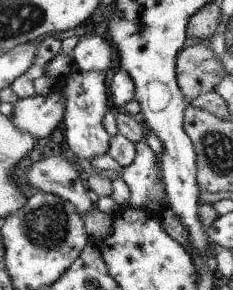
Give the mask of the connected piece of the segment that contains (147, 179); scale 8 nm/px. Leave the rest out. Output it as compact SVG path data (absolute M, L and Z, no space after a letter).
M140 139L134 144L134 159L121 174L131 191L131 199L125 206L144 209L143 203L157 201L166 207L167 197L165 184L160 176L159 158L145 139Z

